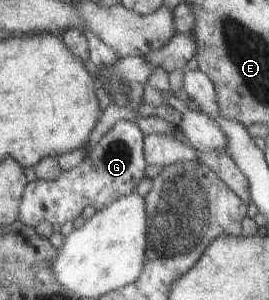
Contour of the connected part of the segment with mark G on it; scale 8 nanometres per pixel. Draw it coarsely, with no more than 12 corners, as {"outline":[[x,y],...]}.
{"outline":[[120,119],[76,166],[28,182],[16,219],[61,226],[133,192],[148,166]]}

